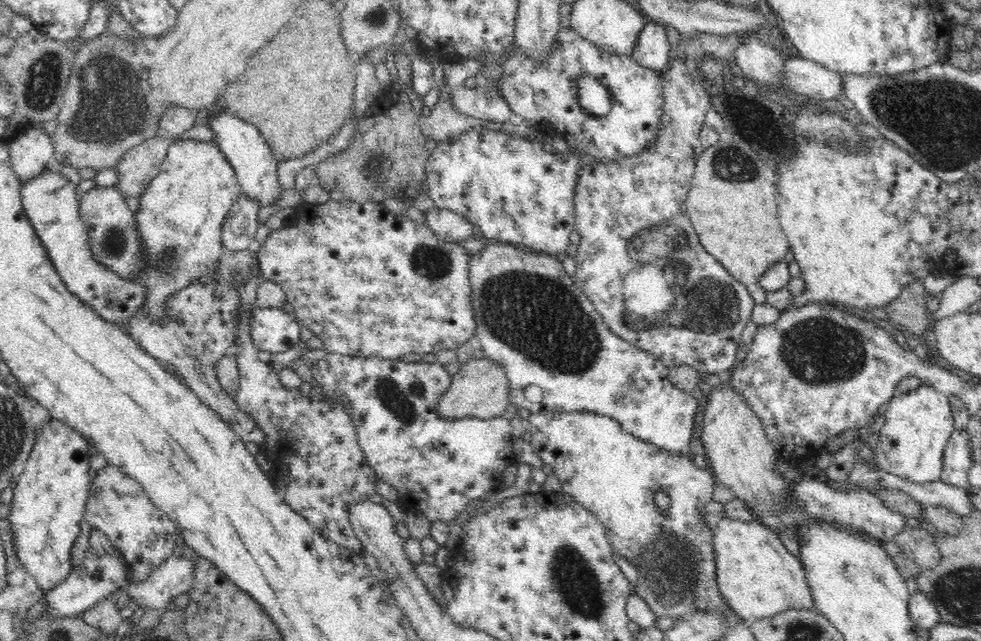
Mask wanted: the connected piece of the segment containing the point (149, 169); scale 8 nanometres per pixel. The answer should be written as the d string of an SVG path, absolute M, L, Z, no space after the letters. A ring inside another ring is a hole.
M154 137L130 148L117 166L116 187L125 198L140 198L150 182L160 173L168 147L174 140Z

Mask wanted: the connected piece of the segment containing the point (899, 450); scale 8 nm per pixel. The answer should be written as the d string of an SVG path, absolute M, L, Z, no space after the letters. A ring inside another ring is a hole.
M922 384L914 390L892 397L884 416L886 423L873 443L877 466L884 472L918 484L940 479L943 450L955 431L949 398L934 387Z

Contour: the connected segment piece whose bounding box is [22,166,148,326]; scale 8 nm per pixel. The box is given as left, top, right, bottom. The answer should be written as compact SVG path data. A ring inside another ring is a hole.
M48 166L36 178L22 182L25 214L70 293L94 309L94 313L104 320L123 326L124 322L128 322L141 310L146 302L147 288L143 284L120 277L118 273L94 259L87 226L80 219L81 203L76 192L76 184Z

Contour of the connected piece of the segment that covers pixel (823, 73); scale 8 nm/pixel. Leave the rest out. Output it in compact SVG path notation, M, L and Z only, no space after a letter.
M800 56L786 57L781 84L809 98L845 101L840 73Z

